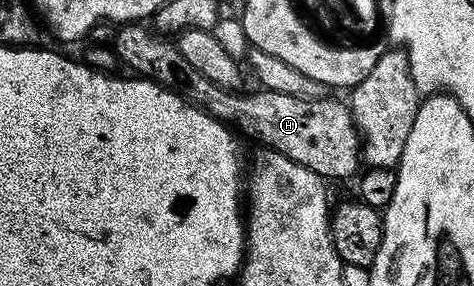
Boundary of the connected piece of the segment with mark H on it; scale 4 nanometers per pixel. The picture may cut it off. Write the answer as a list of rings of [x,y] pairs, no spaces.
[[[144,22],[121,23],[116,28],[115,38],[110,42],[119,63],[124,68],[128,67],[129,73],[156,81],[160,87],[170,89],[183,100],[203,108],[217,120],[235,126],[241,133],[253,132],[264,143],[261,145],[271,151],[281,152],[286,158],[306,166],[306,170],[314,170],[314,174],[324,177],[325,181],[344,180],[347,176],[357,175],[356,167],[362,164],[362,145],[352,119],[352,109],[345,101],[343,104],[340,100],[328,100],[327,95],[300,98],[294,94],[278,94],[267,90],[256,90],[253,96],[236,96],[240,94],[210,82],[210,78],[206,78],[197,68],[190,66],[186,58],[182,58],[171,39],[151,27],[148,29],[146,25]]]

